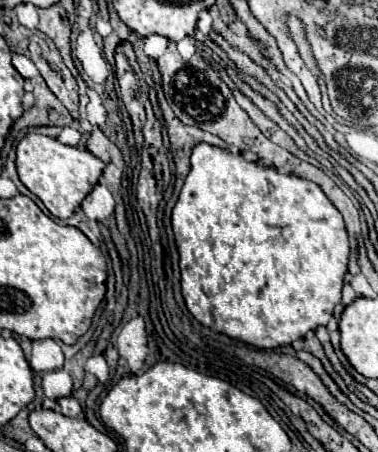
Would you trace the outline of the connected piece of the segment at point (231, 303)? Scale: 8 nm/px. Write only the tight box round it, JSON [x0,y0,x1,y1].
[173,143,349,349]

